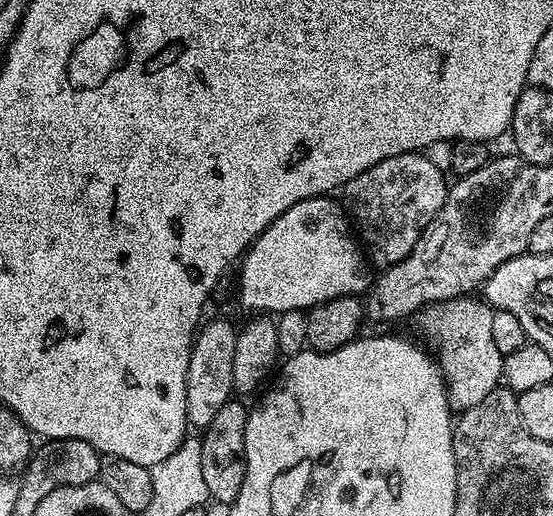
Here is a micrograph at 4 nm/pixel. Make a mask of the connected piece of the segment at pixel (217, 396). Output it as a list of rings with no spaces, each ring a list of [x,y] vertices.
[[[209,321],[198,328],[187,363],[187,419],[194,430],[203,431],[219,415],[219,407],[234,396],[233,363],[237,329],[229,321]]]

